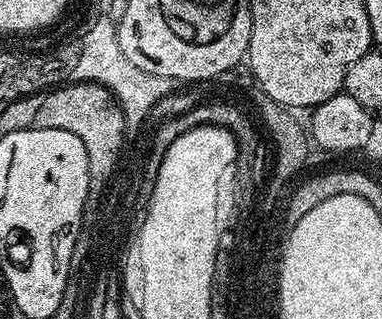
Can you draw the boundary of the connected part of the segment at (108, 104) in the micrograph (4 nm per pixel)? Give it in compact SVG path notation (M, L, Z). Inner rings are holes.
M70 83L55 86L42 96L42 105L36 113L36 125L39 128L68 130L68 134L76 134L76 138L84 142L84 154L90 155L91 175L94 176L94 196L90 196L90 216L94 216L98 191L101 191L102 182L109 176L115 157L118 156L122 122L118 115L118 101L103 84Z

